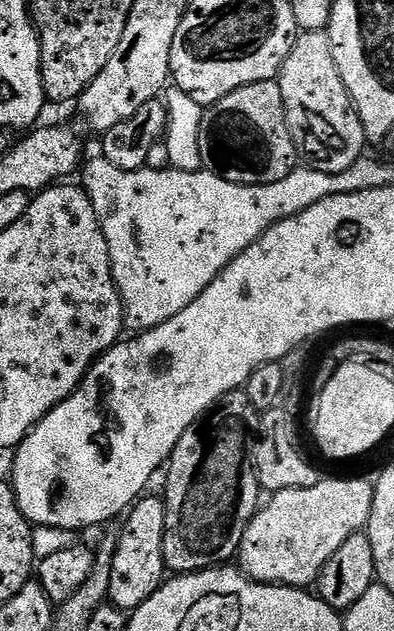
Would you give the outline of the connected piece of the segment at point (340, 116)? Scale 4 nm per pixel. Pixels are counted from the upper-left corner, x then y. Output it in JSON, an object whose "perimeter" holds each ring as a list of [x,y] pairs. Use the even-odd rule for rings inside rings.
{"perimeter":[[[325,31],[302,32],[299,35],[296,46],[292,46],[292,54],[288,54],[280,70],[277,82],[280,94],[284,94],[286,121],[298,147],[298,155],[309,167],[325,172],[343,172],[367,151],[366,131],[360,122],[360,114],[354,109],[348,86],[344,86],[344,78],[340,78],[340,70],[336,70],[336,58],[332,58],[332,42]]]}

